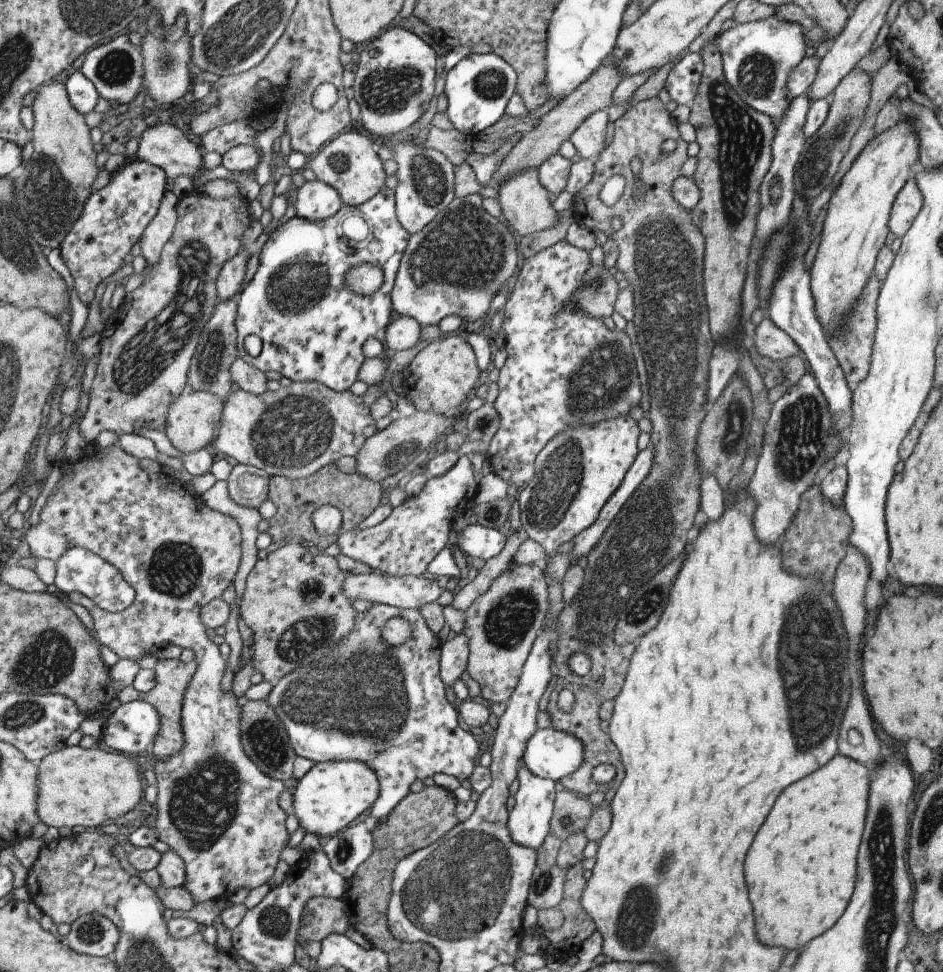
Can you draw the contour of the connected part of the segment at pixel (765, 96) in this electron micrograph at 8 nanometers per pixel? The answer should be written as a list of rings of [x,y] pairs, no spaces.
[[[770,15],[765,19],[736,24],[715,38],[726,83],[748,105],[760,114],[777,120],[793,99],[786,98],[786,81],[792,69],[809,53],[810,46],[802,38],[796,23],[787,23]]]

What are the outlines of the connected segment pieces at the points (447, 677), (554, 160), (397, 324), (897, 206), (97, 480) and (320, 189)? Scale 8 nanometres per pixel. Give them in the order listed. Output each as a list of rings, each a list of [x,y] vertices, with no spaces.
[[[461,633],[457,634],[451,641],[446,641],[440,646],[438,659],[439,679],[444,686],[453,687],[466,670],[468,660],[468,647],[466,639]]]
[[[555,154],[549,156],[538,168],[538,180],[542,189],[547,193],[557,194],[564,192],[572,162]]]
[[[404,315],[395,318],[381,332],[380,339],[386,352],[407,350],[419,342],[420,325]]]
[[[912,178],[897,192],[893,200],[887,224],[887,231],[894,239],[901,239],[911,227],[921,207],[921,196]]]
[[[118,446],[103,448],[101,452],[95,450],[88,451],[89,457],[94,460],[86,462],[84,458],[78,458],[67,466],[67,472],[63,475],[49,496],[47,501],[39,512],[39,523],[34,528],[27,528],[24,535],[24,542],[29,547],[29,554],[35,559],[46,559],[56,562],[67,548],[83,548],[89,550],[102,560],[105,560],[109,565],[112,565],[120,574],[123,580],[129,584],[129,587],[134,591],[134,600],[129,604],[125,612],[120,613],[107,613],[100,610],[91,600],[82,596],[76,591],[67,594],[69,600],[74,604],[81,605],[85,608],[91,620],[93,621],[93,634],[96,640],[102,645],[106,646],[111,652],[115,653],[119,659],[130,659],[138,661],[142,656],[153,654],[155,651],[167,647],[169,644],[181,647],[181,649],[188,649],[194,653],[194,662],[197,664],[196,672],[193,672],[192,679],[189,680],[188,687],[185,688],[184,700],[181,700],[181,733],[184,733],[184,746],[181,752],[175,757],[157,761],[153,772],[155,773],[155,787],[157,788],[157,798],[155,798],[155,830],[156,838],[160,842],[165,843],[171,851],[174,851],[181,859],[184,865],[184,882],[181,886],[196,903],[204,902],[210,899],[211,901],[222,901],[229,895],[233,894],[237,889],[246,888],[251,891],[263,884],[269,883],[273,876],[276,864],[279,861],[281,851],[288,844],[289,835],[285,829],[285,819],[288,814],[285,813],[278,806],[278,797],[285,789],[286,784],[277,781],[276,779],[264,776],[257,768],[249,761],[249,758],[243,753],[239,741],[239,722],[241,707],[237,706],[235,696],[231,692],[223,694],[219,690],[219,681],[222,680],[224,669],[226,666],[225,658],[221,656],[219,650],[212,640],[209,640],[204,632],[204,627],[199,621],[200,609],[211,600],[220,598],[223,591],[227,586],[232,584],[235,573],[239,566],[241,550],[241,534],[237,522],[229,516],[220,514],[219,512],[210,510],[199,498],[199,496],[192,495],[185,488],[185,484],[181,483],[171,476],[166,475],[164,471],[159,471],[157,474],[147,475],[137,465],[137,458],[125,454]]]
[[[316,179],[296,188],[294,207],[297,217],[321,221],[333,216],[342,206],[338,193],[331,186]]]

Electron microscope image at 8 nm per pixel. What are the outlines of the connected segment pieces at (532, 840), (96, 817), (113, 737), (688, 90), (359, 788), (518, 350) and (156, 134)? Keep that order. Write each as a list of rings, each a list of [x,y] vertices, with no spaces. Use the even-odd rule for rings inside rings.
[[[520,762],[520,770],[516,775],[519,789],[515,794],[515,805],[509,810],[506,828],[510,840],[518,846],[533,851],[539,849],[545,836],[550,832],[550,819],[552,818],[552,805],[554,802],[554,782],[550,779],[541,779],[530,774]]]
[[[66,746],[47,754],[36,764],[37,819],[47,827],[71,828],[73,831],[95,830],[103,822],[113,820],[131,811],[141,798],[141,784],[135,764],[95,746],[83,749]]]
[[[144,701],[121,703],[105,716],[105,745],[129,756],[141,755],[149,750],[160,732],[158,713]]]
[[[699,52],[688,53],[674,63],[665,80],[665,90],[677,105],[689,105],[695,97],[702,70]]]
[[[324,761],[315,763],[299,780],[291,782],[295,790],[292,793],[290,811],[295,815],[299,827],[305,833],[314,834],[316,837],[331,837],[333,834],[346,828],[378,798],[378,781],[365,764],[358,761]]]
[[[558,241],[556,244],[542,249],[541,251],[534,252],[534,256],[527,258],[515,278],[515,284],[513,284],[513,290],[507,297],[507,301],[503,306],[503,324],[501,329],[505,333],[505,362],[501,364],[499,368],[499,376],[497,376],[497,398],[492,403],[493,409],[498,415],[498,428],[491,441],[489,442],[486,459],[489,461],[490,471],[500,478],[506,485],[513,485],[517,487],[517,490],[521,490],[527,482],[531,480],[534,474],[534,461],[537,454],[548,444],[557,434],[561,432],[565,433],[566,429],[573,429],[575,425],[584,425],[589,427],[590,425],[598,424],[605,420],[612,420],[624,415],[628,415],[631,408],[640,404],[641,390],[638,382],[638,376],[635,369],[635,364],[631,352],[631,342],[629,336],[624,330],[619,331],[617,329],[609,330],[603,325],[601,319],[591,317],[588,313],[583,313],[572,308],[572,305],[568,304],[568,297],[577,288],[582,285],[584,279],[585,270],[590,266],[590,259],[588,258],[588,252],[585,250],[574,248],[567,244],[567,242]]]
[[[159,122],[147,126],[142,135],[138,137],[139,144],[136,156],[145,163],[161,168],[166,173],[166,178],[174,181],[179,176],[185,176],[188,179],[197,179],[200,175],[205,175],[206,168],[202,157],[197,150],[197,146],[193,144],[190,136],[179,130],[168,122]]]

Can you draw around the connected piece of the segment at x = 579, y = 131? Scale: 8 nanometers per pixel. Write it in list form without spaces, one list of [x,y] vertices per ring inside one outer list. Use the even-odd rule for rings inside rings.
[[[606,110],[588,115],[570,135],[569,141],[575,147],[576,154],[583,159],[595,158],[605,149]]]

